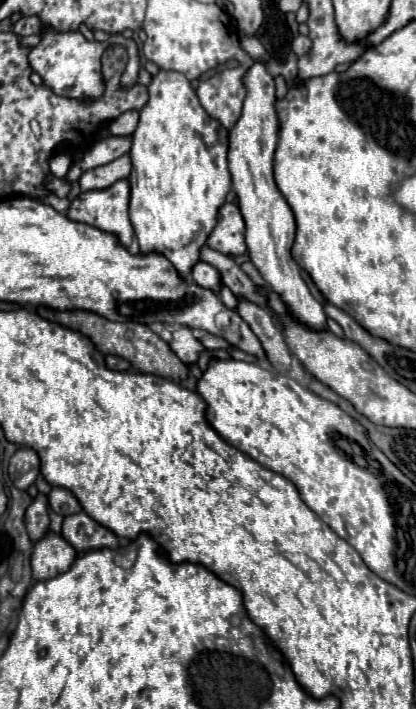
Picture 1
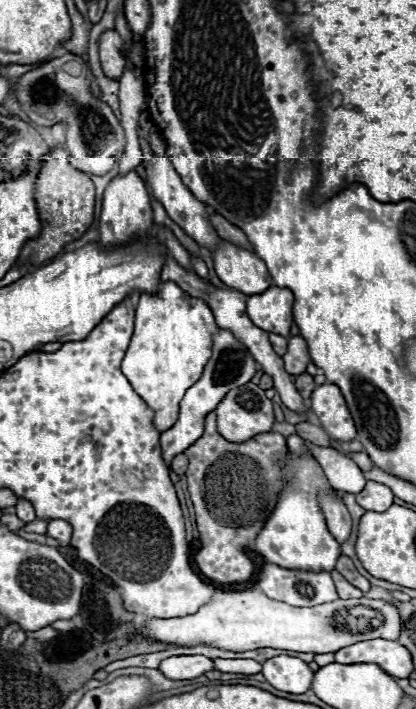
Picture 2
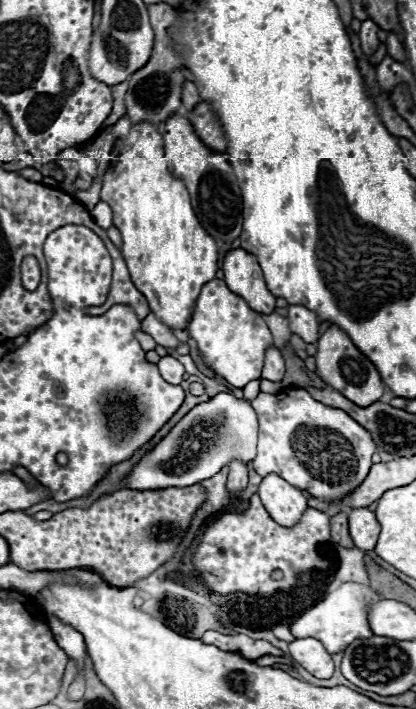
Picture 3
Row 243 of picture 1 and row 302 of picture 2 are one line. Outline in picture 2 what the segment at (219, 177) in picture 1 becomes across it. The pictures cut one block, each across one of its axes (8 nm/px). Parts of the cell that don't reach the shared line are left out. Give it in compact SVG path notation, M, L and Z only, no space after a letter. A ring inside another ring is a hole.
M162 282L158 292L140 294L136 306L136 326L122 360L122 374L128 378L140 398L156 412L154 426L164 432L174 426L180 398L192 388L208 364L218 326L208 304L186 294L174 282Z

